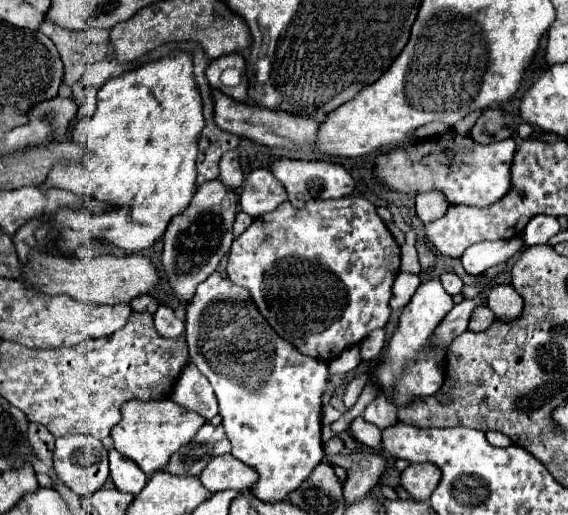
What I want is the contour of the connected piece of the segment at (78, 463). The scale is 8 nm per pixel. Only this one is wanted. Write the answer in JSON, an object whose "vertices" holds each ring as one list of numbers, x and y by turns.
{"vertices":[[73,435,73,437,61,437,55,441,55,471,57,477,77,495,91,497,95,491,99,491,107,477,109,477,109,459,107,459,107,447,89,435]]}

